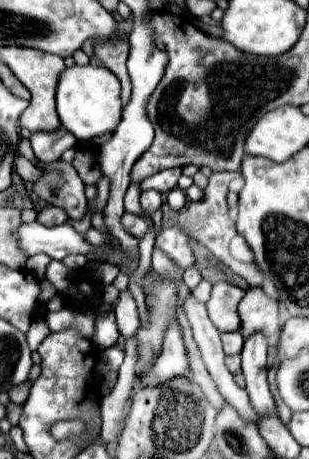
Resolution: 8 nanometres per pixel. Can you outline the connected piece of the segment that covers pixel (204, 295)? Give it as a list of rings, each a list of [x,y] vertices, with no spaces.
[[[203,279],[203,281],[193,289],[193,295],[195,295],[195,299],[197,299],[199,303],[207,303],[207,299],[209,299],[209,295],[211,295],[211,283]]]

